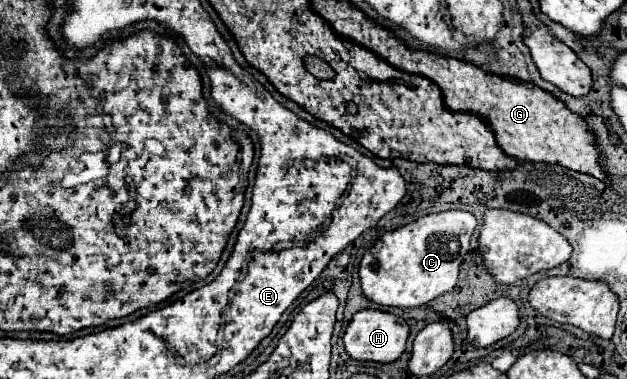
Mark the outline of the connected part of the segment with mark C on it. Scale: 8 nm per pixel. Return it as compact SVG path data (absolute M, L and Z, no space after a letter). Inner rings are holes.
M447 210L427 214L403 228L385 232L381 236L379 250L375 254L367 252L359 264L359 278L365 298L381 306L417 308L453 290L459 266L471 250L469 240L475 224L477 220L471 212Z

